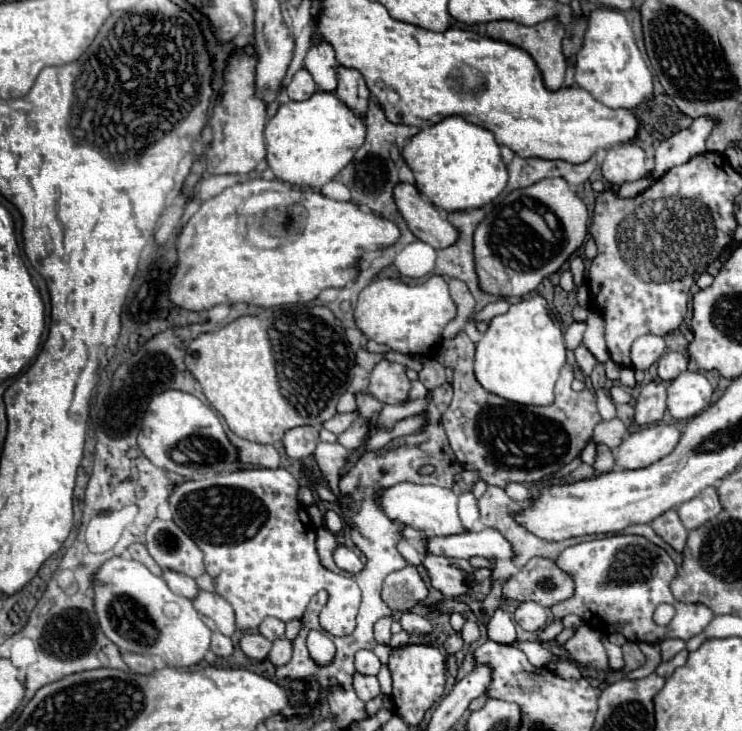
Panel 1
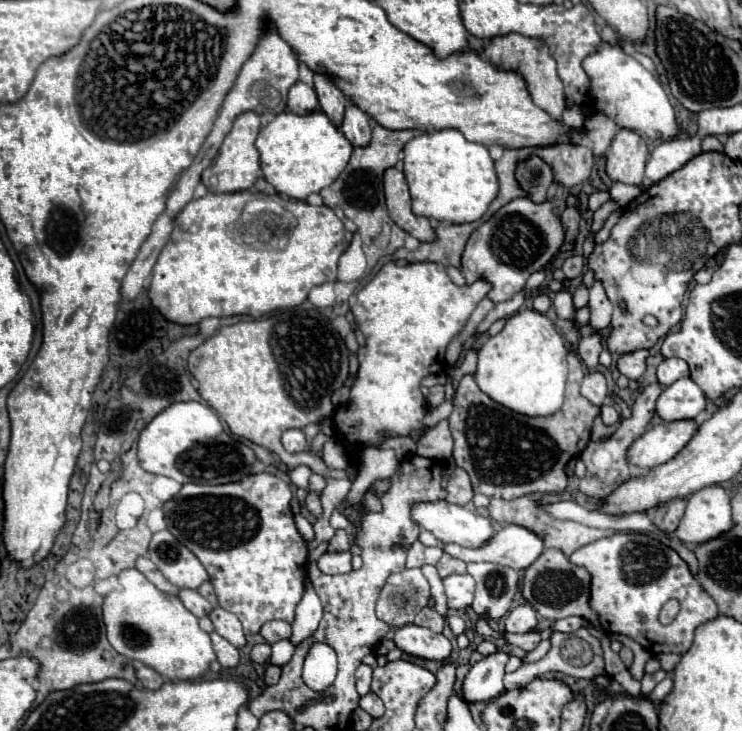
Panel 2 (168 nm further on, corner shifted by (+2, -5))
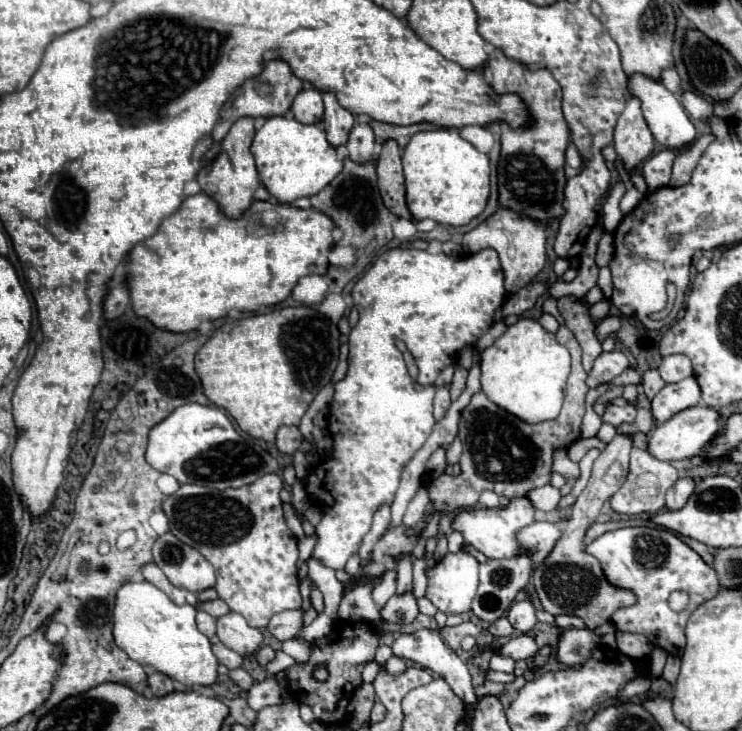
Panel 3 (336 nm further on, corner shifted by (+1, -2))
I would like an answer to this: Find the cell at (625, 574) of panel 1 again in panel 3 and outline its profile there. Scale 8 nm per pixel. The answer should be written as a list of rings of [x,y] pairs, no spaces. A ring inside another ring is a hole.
[[[625,527],[615,529],[591,545],[587,551],[595,555],[601,565],[605,567],[605,575],[609,583],[617,583],[617,587],[631,589],[637,595],[637,603],[633,607],[617,609],[611,621],[617,625],[619,631],[641,633],[653,645],[663,647],[671,655],[681,655],[685,649],[685,623],[689,615],[709,597],[717,595],[719,579],[711,565],[707,565],[701,555],[697,555],[689,545],[683,543],[673,531],[663,527]],[[671,591],[687,591],[689,605],[685,611],[671,611],[667,605],[667,597]]]

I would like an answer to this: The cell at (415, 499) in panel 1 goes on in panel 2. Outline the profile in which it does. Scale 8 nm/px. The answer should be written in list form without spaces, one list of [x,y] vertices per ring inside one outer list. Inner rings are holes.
[[[436,500],[436,502],[416,502],[410,508],[410,518],[414,524],[418,524],[420,528],[432,532],[440,542],[454,542],[460,546],[468,546],[468,548],[478,548],[484,542],[488,542],[488,538],[492,538],[494,534],[494,526],[492,520],[484,514],[474,514],[470,510],[466,510],[464,506],[458,504],[450,504],[446,500]]]

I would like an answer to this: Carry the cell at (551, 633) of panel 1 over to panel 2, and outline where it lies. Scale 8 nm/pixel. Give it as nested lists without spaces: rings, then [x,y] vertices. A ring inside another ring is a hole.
[[[524,632],[524,634],[504,634],[504,638],[514,644],[514,646],[520,646],[522,650],[530,652],[536,648],[536,644],[540,642],[540,634],[538,632]]]

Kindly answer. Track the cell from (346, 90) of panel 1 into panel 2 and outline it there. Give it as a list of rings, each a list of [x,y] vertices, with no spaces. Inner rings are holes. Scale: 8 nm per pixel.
[[[350,104],[346,108],[346,114],[342,118],[340,130],[354,146],[366,146],[370,142],[370,126],[368,126],[368,114],[362,112],[358,106]]]

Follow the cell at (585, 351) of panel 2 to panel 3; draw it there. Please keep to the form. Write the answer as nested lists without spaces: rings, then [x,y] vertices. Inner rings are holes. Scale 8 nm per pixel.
[[[607,317],[607,319],[603,319],[599,325],[597,325],[597,337],[599,337],[599,341],[603,341],[609,333],[615,333],[617,329],[619,329],[619,325],[621,325],[621,321],[619,321],[619,317]]]

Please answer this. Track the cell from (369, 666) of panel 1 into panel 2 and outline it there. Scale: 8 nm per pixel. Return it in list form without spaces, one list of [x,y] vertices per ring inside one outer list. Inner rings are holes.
[[[360,664],[358,670],[356,670],[356,688],[358,688],[358,694],[364,696],[370,692],[370,682],[372,682],[372,666],[366,666],[366,664]]]

